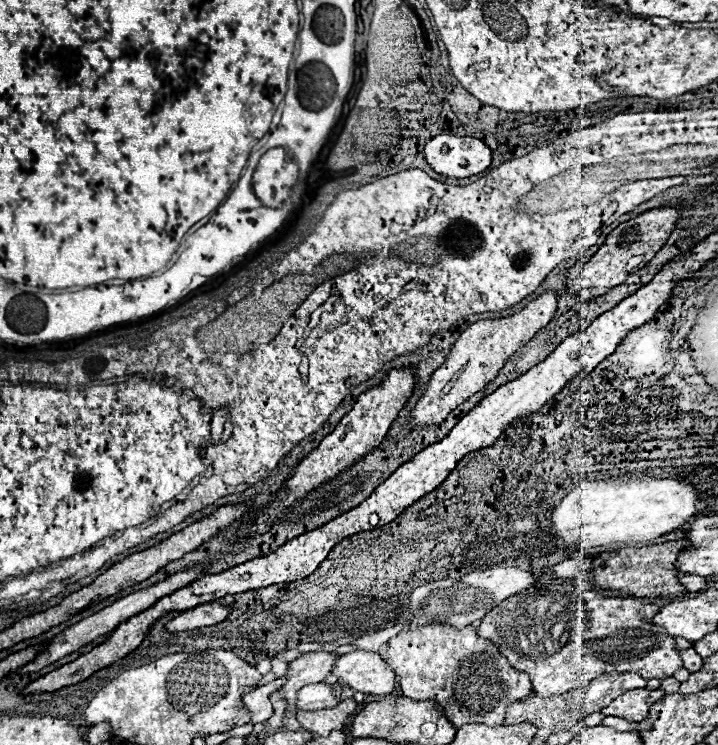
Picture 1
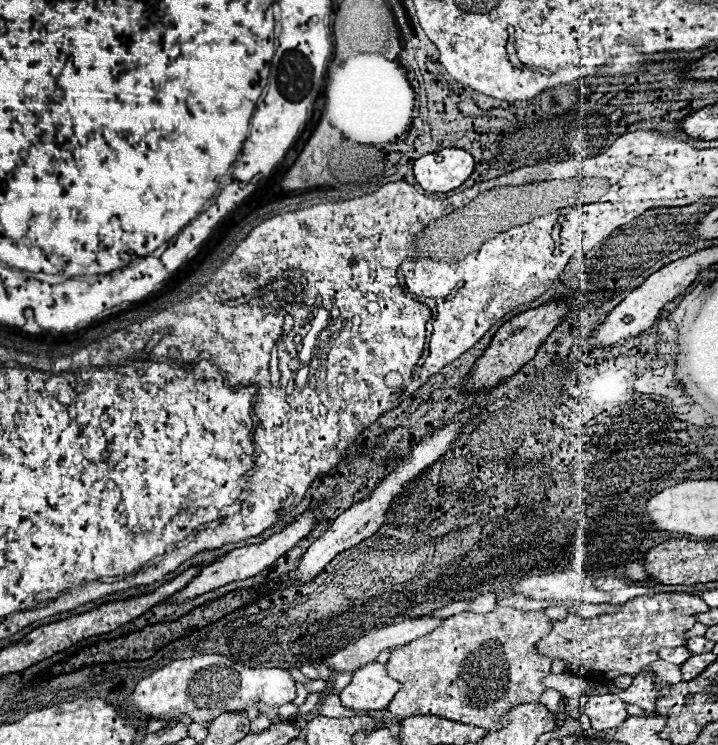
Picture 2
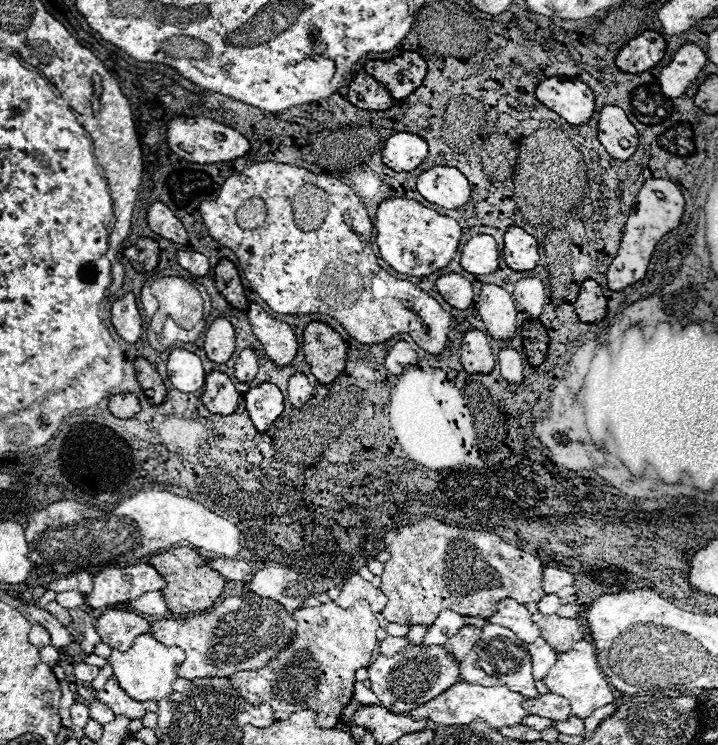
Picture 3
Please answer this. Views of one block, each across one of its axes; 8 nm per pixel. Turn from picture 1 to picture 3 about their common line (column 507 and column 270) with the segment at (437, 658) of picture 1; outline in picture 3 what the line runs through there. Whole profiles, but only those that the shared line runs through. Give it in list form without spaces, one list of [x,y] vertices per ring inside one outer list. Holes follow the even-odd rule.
[[[358,600],[350,610],[344,610],[334,602],[318,608],[300,608],[294,610],[292,618],[296,620],[296,636],[288,648],[260,670],[234,672],[230,682],[252,706],[268,702],[274,720],[284,720],[294,712],[310,708],[316,710],[316,726],[336,726],[342,710],[352,700],[356,670],[368,668],[372,662],[372,650],[378,644],[378,620],[366,600]]]

